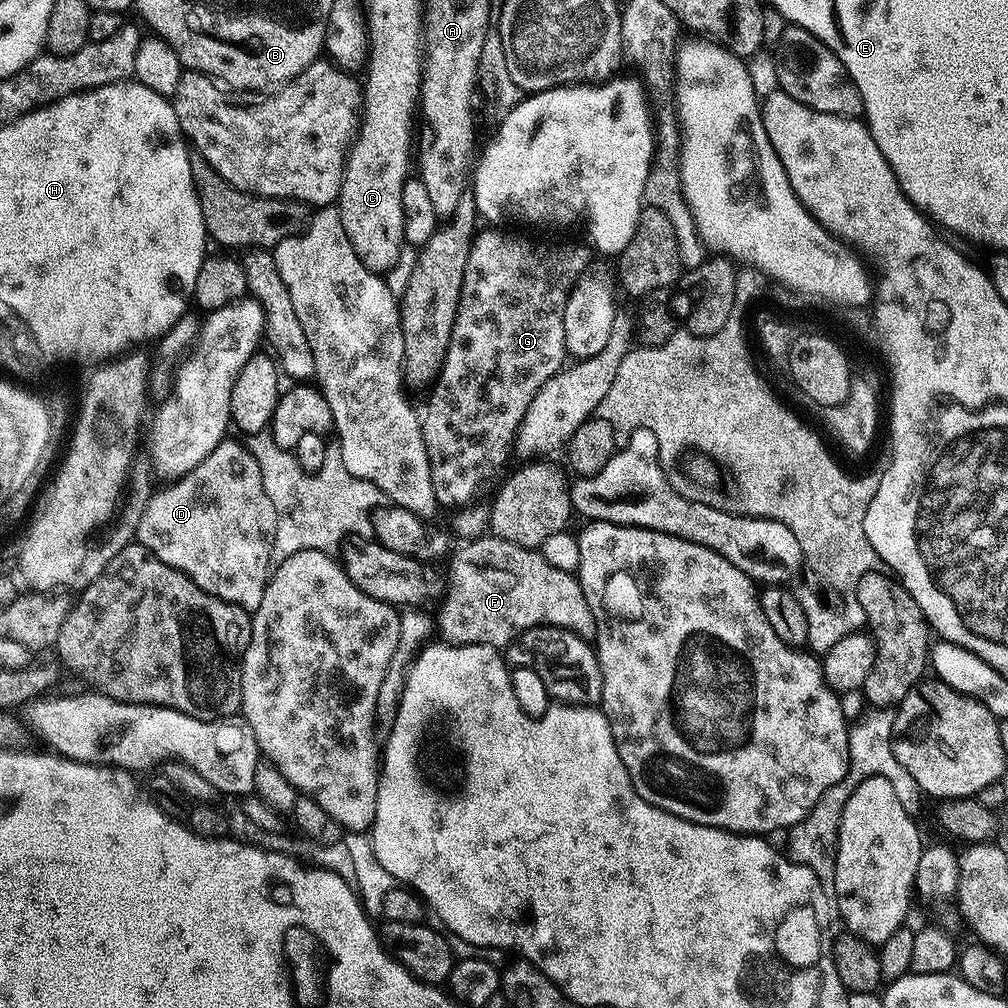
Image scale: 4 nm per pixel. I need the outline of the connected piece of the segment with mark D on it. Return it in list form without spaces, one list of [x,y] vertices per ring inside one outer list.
[[[225,438],[218,446],[214,446],[214,450],[210,450],[210,454],[206,454],[206,458],[202,458],[202,462],[198,462],[198,466],[194,466],[194,470],[190,470],[185,476],[173,479],[169,483],[172,484],[169,488],[164,488],[161,492],[160,489],[153,491],[151,498],[148,499],[146,510],[138,522],[136,540],[146,545],[162,562],[166,562],[180,572],[184,572],[199,588],[206,590],[206,594],[214,594],[226,602],[242,606],[251,614],[256,611],[256,607],[262,602],[262,596],[266,594],[268,581],[274,571],[272,548],[275,546],[275,534],[279,518],[274,503],[270,502],[270,497],[266,494],[259,459],[256,456],[252,457],[250,449],[243,448],[238,441],[232,439]]]

